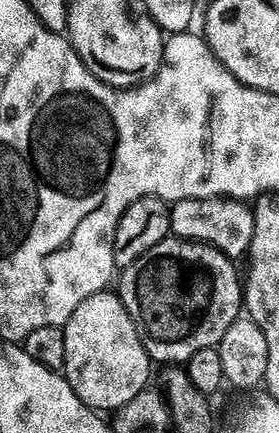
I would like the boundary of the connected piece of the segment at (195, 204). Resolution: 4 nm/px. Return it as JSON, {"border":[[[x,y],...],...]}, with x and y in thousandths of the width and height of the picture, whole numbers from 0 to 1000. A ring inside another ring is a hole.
{"border":[[[663,460],[609,478],[609,538],[627,552],[767,570],[817,596],[853,603],[864,589],[892,591],[910,568],[910,490],[900,471],[864,460]]]}

